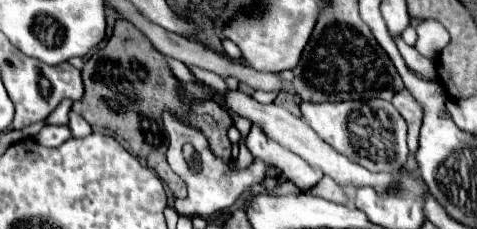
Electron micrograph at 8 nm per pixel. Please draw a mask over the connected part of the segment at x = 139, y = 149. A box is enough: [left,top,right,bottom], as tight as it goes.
[71,18,185,198]

